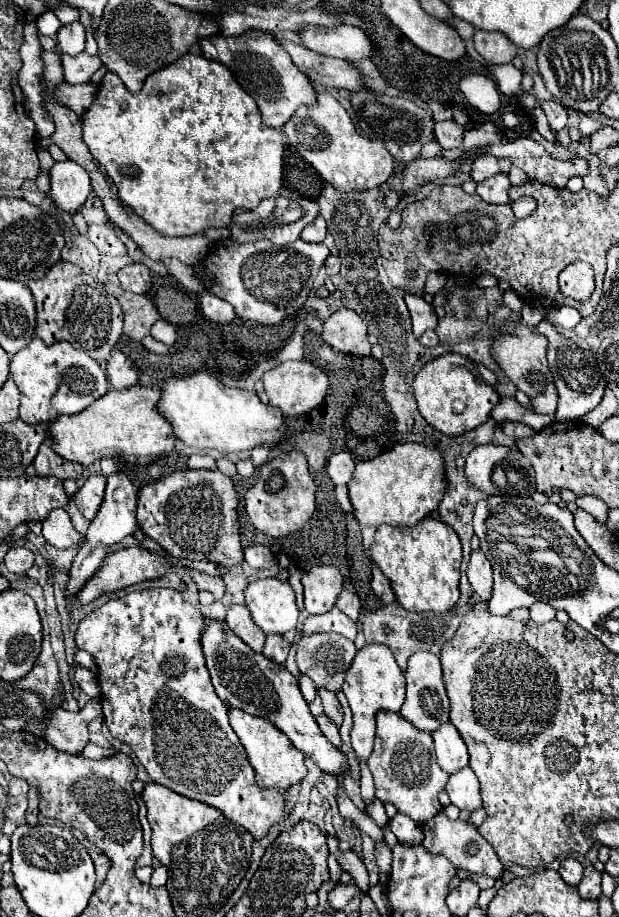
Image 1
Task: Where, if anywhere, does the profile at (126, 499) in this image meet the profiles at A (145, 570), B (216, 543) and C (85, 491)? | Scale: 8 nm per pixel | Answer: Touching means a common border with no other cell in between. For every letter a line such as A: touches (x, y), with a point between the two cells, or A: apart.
A: touches (91, 576)
B: touches (136, 508)
C: touches (102, 500)

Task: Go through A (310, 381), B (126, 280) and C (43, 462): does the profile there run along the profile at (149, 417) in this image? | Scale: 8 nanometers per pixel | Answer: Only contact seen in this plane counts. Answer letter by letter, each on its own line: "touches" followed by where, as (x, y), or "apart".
A: apart
B: apart
C: touches (63, 456)

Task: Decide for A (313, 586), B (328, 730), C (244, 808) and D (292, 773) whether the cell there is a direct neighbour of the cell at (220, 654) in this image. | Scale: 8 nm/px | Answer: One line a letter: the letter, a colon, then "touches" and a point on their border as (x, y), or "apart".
A: apart
B: touches (324, 735)
C: touches (208, 669)
D: touches (274, 726)

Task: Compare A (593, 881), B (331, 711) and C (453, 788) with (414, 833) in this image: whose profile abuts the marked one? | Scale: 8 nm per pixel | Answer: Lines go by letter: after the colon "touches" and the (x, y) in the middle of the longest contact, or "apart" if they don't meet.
A: apart
B: apart
C: apart

